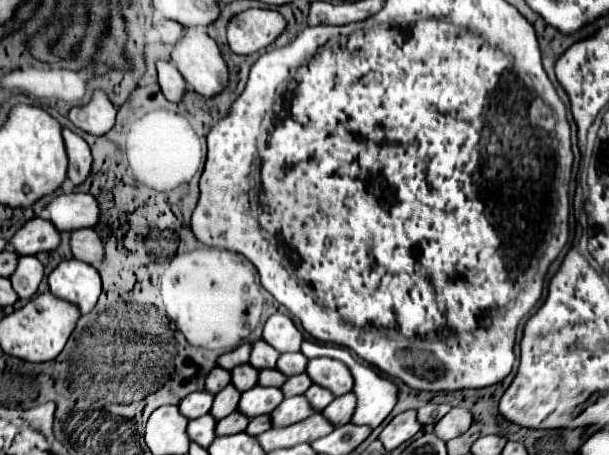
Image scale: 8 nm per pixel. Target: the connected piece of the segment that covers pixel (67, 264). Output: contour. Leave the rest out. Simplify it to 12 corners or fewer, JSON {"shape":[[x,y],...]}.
{"shape":[[65,260],[49,274],[53,296],[81,316],[101,294],[99,272]]}

